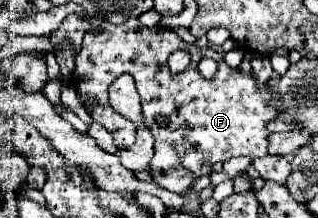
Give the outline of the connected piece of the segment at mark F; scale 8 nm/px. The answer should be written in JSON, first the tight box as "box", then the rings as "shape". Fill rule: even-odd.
{"box":[69,19,277,193],"shape":[[[131,19],[123,25],[111,25],[107,21],[91,21],[91,25],[97,27],[99,33],[87,33],[83,47],[75,57],[73,79],[69,81],[83,99],[97,99],[97,107],[91,111],[91,117],[111,133],[117,149],[129,149],[135,141],[135,127],[111,109],[107,89],[119,75],[133,75],[141,95],[145,121],[155,137],[151,175],[161,187],[173,193],[187,193],[191,183],[197,177],[211,173],[211,167],[217,161],[223,163],[237,155],[249,159],[267,155],[269,131],[261,129],[267,121],[275,119],[277,109],[271,103],[273,93],[267,87],[259,87],[253,75],[241,75],[231,69],[223,61],[221,51],[211,47],[197,49],[195,45],[179,39],[171,29],[159,25],[149,29],[141,25],[139,19]],[[175,51],[189,51],[191,63],[183,73],[171,77],[167,59]],[[203,57],[217,61],[217,75],[211,81],[205,81],[197,69]],[[157,117],[167,119],[167,125],[159,125]]]}

